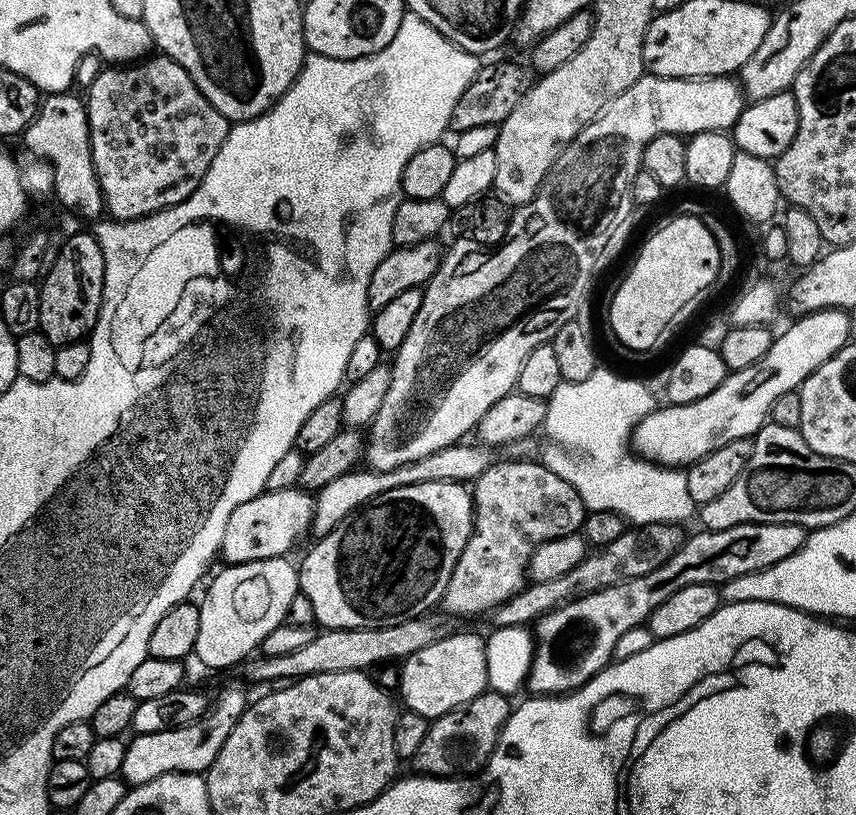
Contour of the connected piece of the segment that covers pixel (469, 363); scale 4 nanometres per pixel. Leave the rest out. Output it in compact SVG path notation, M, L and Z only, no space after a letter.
M644 74L640 80L634 82L634 86L627 88L618 98L614 98L604 107L603 112L590 121L582 131L562 150L562 154L554 162L554 166L548 171L544 184L535 198L528 204L521 204L511 213L508 221L508 234L499 244L489 247L487 244L470 242L469 240L458 240L451 245L449 252L443 253L438 270L432 279L424 285L424 297L422 306L418 310L414 322L410 325L410 334L406 334L406 342L397 348L390 367L392 377L390 378L390 390L386 390L386 398L382 398L382 406L378 406L378 414L374 414L372 423L366 428L366 443L364 446L363 463L371 471L381 472L382 470L394 470L398 466L406 466L410 462L418 462L418 458L426 458L443 448L449 448L452 444L461 443L468 431L479 425L482 414L494 406L502 397L516 388L518 382L518 370L522 370L522 362L526 362L526 354L534 350L534 346L542 346L552 341L554 334L578 310L580 304L585 303L588 291L592 288L592 275L596 272L596 263L604 252L604 247L612 240L612 235L623 226L628 220L628 215L634 211L632 203L632 183L634 174L642 170L644 163L644 151L646 146L658 134L674 134L675 136L695 136L698 132L722 132L731 129L733 122L744 108L746 97L737 81L727 76L706 76L694 80L679 80L678 78L666 78L665 76L654 76Z

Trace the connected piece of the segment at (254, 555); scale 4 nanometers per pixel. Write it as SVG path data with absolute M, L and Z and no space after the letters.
M299 487L278 490L277 492L261 492L250 502L242 502L234 514L230 514L230 522L226 522L226 534L222 534L219 555L224 556L223 563L245 564L251 560L265 560L275 556L287 557L288 551L305 535L309 535L312 527L314 500L309 493Z

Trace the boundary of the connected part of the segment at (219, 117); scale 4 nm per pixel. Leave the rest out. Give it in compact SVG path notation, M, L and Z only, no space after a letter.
M152 54L127 66L112 67L116 68L98 73L88 84L89 146L107 215L113 220L140 220L181 204L198 190L210 162L218 158L218 150L226 142L230 121L198 90L190 74L168 56Z

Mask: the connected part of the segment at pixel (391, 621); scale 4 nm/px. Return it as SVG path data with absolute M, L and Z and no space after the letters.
M431 480L421 484L402 486L394 490L386 490L378 494L370 502L363 504L358 510L346 514L330 534L319 537L316 545L304 556L304 561L299 561L298 571L300 573L300 591L310 598L314 605L316 624L321 629L326 628L385 628L386 626L398 626L398 622L412 620L415 616L422 616L433 611L432 608L444 599L444 591L450 582L450 574L454 574L454 566L466 546L466 542L472 533L472 494L463 483L455 480Z

